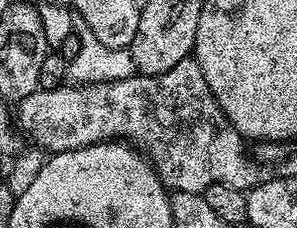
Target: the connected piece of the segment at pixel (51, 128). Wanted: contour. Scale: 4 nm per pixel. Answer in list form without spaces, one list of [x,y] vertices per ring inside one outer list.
[[[192,57],[180,61],[180,63],[174,65],[174,67],[169,71],[166,71],[166,73],[158,74],[156,76],[136,73],[124,80],[85,85],[63,85],[49,90],[39,88],[28,95],[26,99],[20,101],[17,109],[19,109],[19,111],[16,111],[16,121],[19,128],[22,131],[24,129],[34,139],[33,144],[42,148],[45,152],[51,154],[65,153],[68,150],[81,149],[82,146],[97,145],[98,142],[122,140],[126,143],[135,145],[135,148],[139,149],[140,152],[151,161],[156,169],[156,174],[160,177],[160,182],[162,182],[164,188],[169,191],[203,194],[204,190],[209,189],[212,185],[225,185],[226,187],[234,187],[235,189],[243,189],[247,191],[256,185],[261,185],[264,181],[273,180],[274,177],[271,168],[265,167],[259,163],[248,165],[248,153],[250,157],[250,149],[248,151],[247,147],[249,148],[249,146],[246,144],[245,138],[243,138],[233,124],[226,119],[225,112],[218,106],[218,101],[214,99],[213,92],[210,91],[209,84],[206,82],[206,77],[202,75],[201,68],[198,67],[195,58]]]

